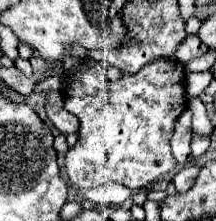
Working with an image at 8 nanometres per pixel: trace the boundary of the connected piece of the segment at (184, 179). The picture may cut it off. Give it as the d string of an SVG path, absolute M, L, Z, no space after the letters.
M187 165L187 167L183 167L183 169L173 177L173 185L175 185L177 193L189 191L189 187L193 187L197 175L199 175L199 167L197 167L197 165Z

